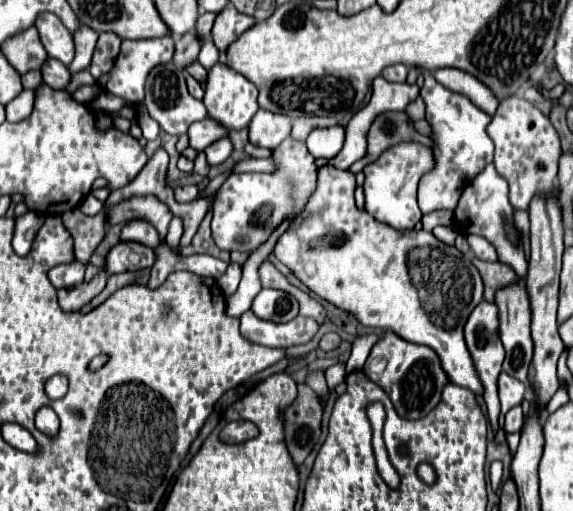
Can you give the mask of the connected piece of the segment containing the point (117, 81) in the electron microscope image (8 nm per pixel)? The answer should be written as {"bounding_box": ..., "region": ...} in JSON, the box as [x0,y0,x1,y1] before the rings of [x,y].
{"bounding_box":[106,37,174,107],"region":[[[162,37],[162,39],[146,39],[146,40],[128,40],[123,39],[120,47],[120,55],[110,71],[110,75],[106,75],[106,89],[108,93],[122,97],[126,101],[128,107],[134,106],[131,103],[140,105],[144,99],[144,81],[150,73],[152,67],[156,67],[158,63],[167,63],[168,59],[172,59],[174,55],[174,41],[172,37]]]}

